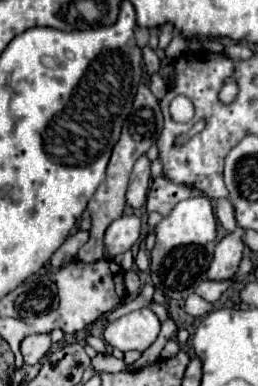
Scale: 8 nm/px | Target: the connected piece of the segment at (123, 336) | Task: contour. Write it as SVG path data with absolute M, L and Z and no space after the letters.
M141 308L109 322L109 326L105 328L105 340L107 344L119 348L121 352L143 352L155 342L159 328L161 322L155 316L155 312L151 308Z

